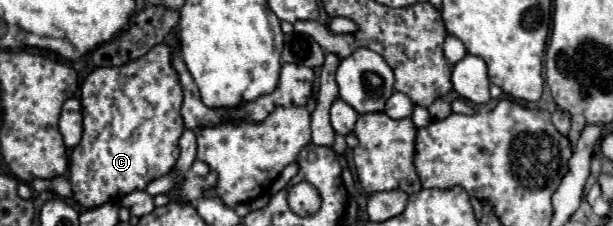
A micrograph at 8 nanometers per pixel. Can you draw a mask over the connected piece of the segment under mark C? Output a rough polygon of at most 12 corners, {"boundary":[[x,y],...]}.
{"boundary":[[170,46],[80,88],[74,200],[168,174],[184,132]]}

